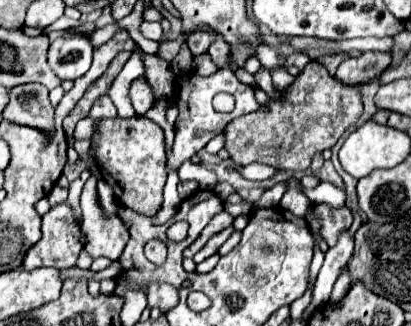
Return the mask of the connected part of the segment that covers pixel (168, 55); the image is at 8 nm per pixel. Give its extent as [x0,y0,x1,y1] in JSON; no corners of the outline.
[159,38,181,62]

